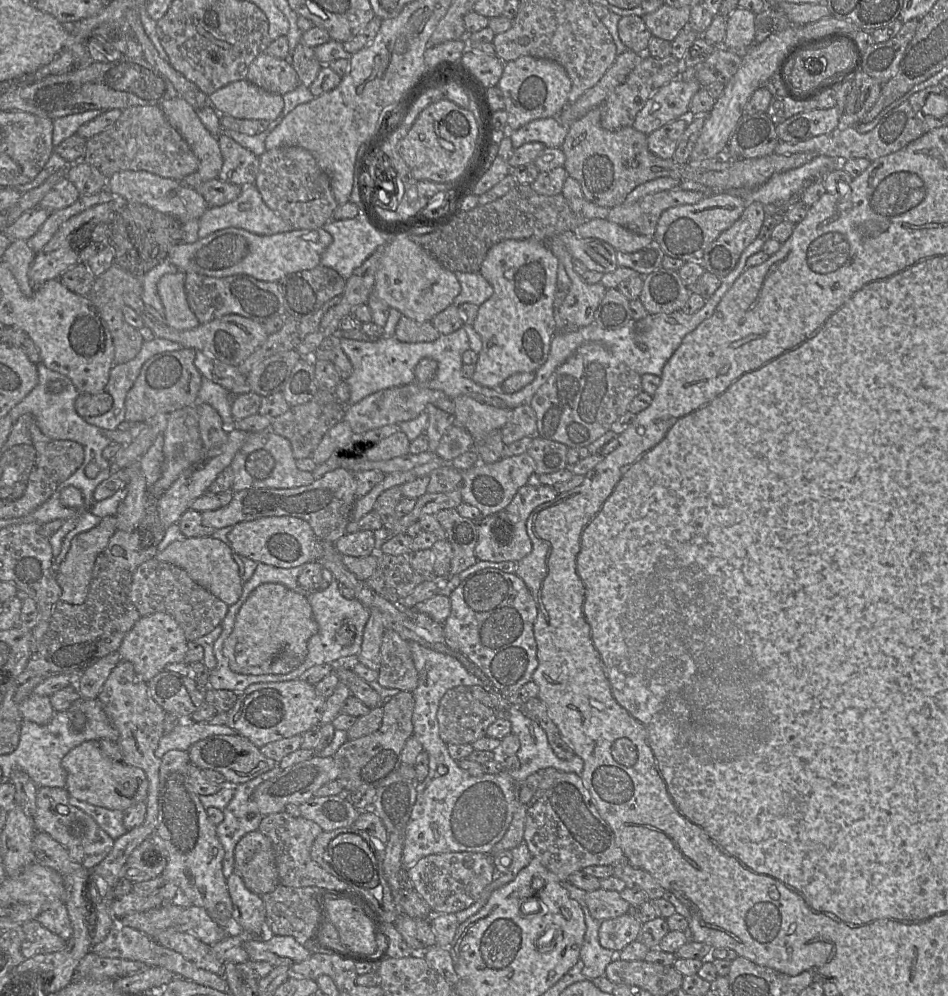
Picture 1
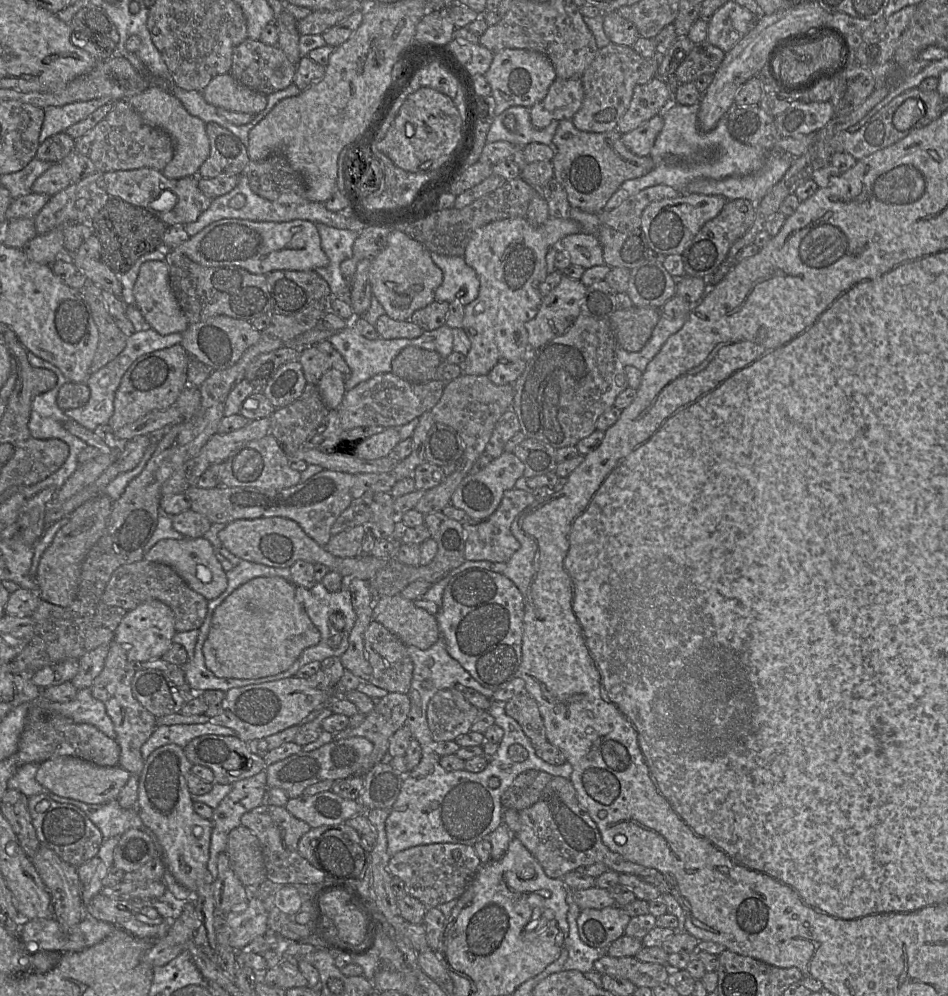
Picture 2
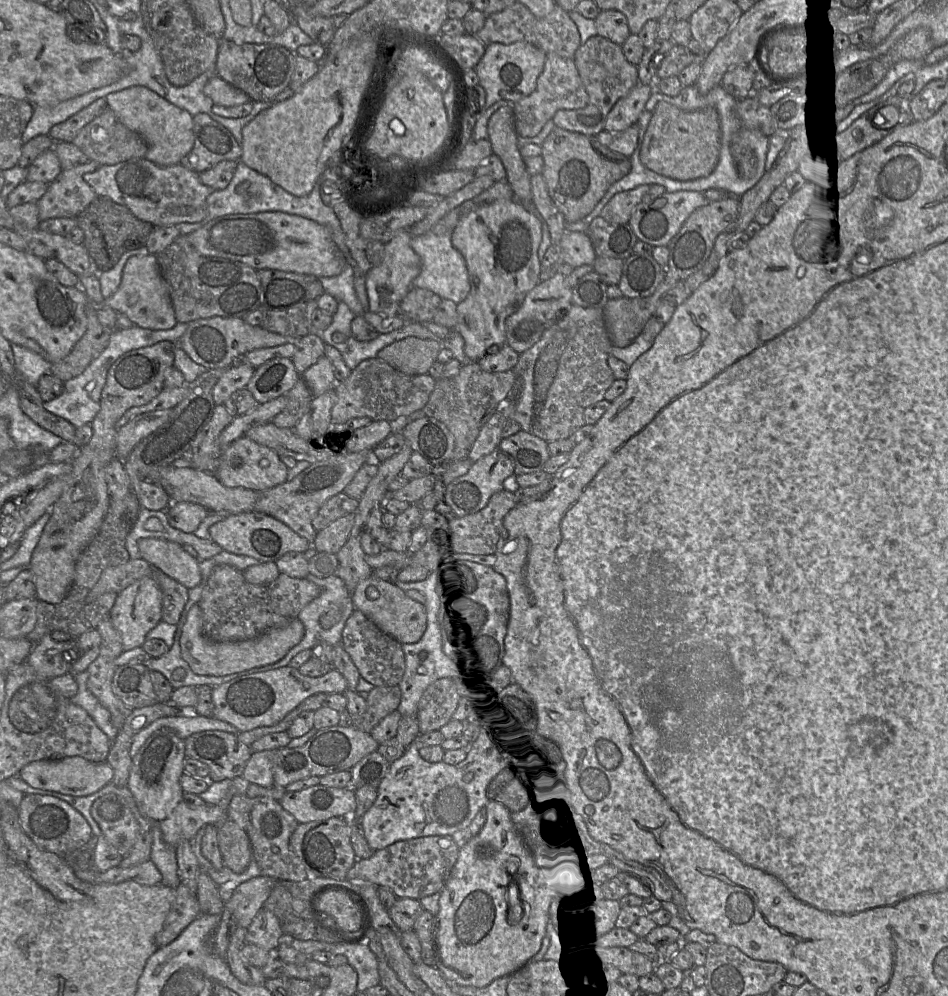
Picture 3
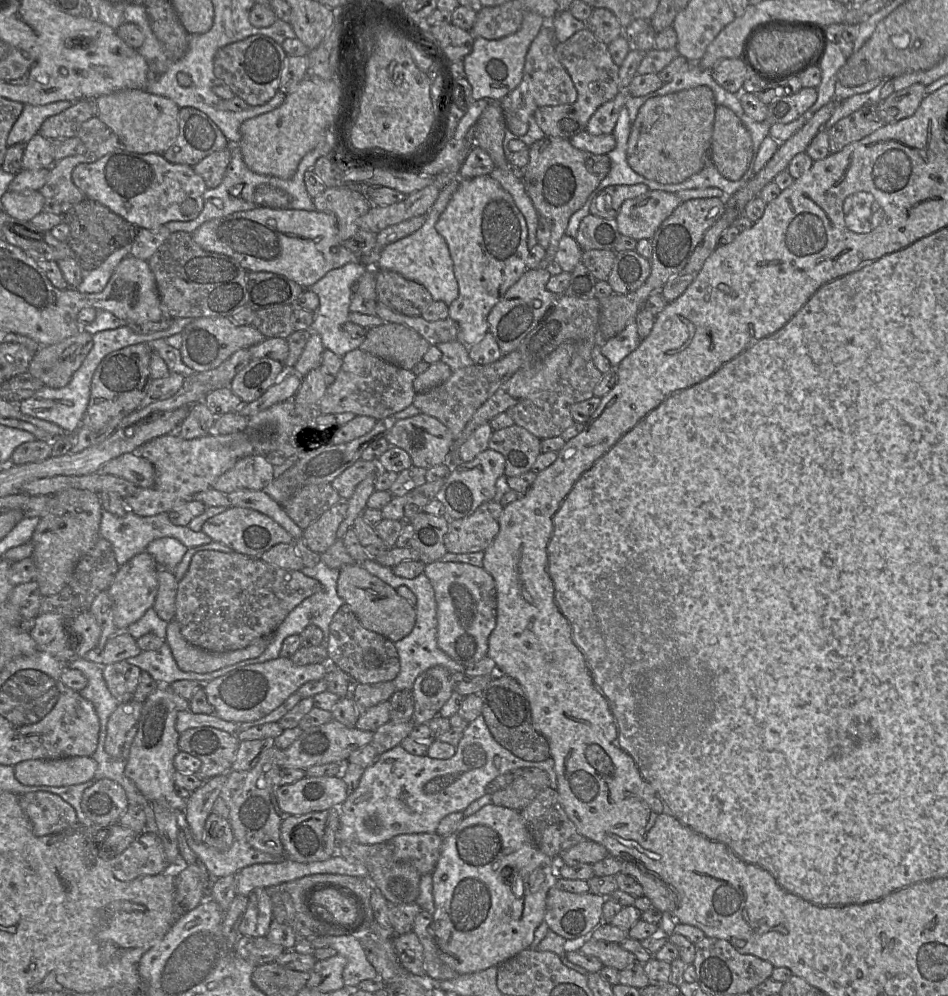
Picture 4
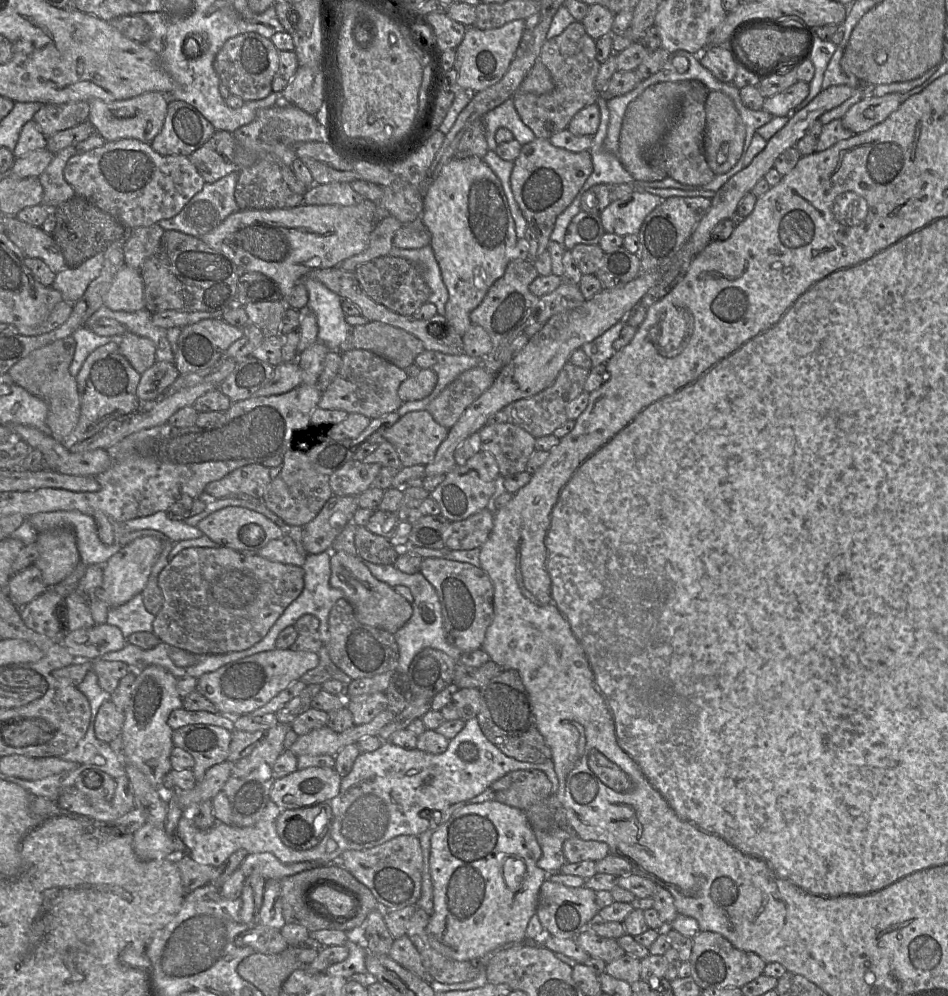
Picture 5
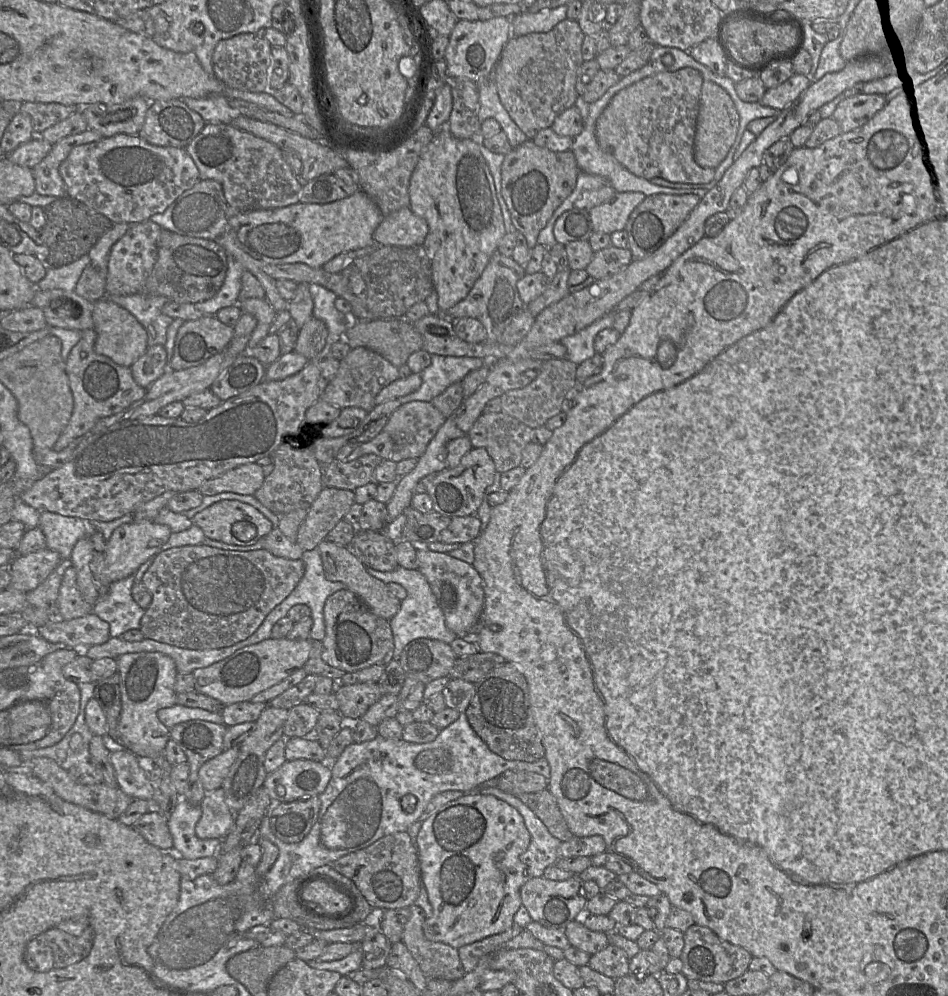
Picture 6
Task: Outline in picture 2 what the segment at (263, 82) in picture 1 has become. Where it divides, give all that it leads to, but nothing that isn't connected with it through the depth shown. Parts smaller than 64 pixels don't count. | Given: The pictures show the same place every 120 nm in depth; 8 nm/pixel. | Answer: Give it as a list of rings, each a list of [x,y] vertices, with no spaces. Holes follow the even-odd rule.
[[[249,38],[235,47],[229,72],[242,85],[264,95],[270,95],[290,86],[295,73],[296,65],[287,58],[279,46],[266,45]]]

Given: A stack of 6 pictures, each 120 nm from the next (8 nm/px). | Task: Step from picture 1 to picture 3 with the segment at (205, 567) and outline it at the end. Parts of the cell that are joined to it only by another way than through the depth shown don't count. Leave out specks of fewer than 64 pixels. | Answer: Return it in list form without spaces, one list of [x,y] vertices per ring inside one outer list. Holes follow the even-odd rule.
[[[144,538],[139,541],[139,550],[144,560],[186,588],[202,585],[200,560],[186,552],[183,545],[160,538]]]

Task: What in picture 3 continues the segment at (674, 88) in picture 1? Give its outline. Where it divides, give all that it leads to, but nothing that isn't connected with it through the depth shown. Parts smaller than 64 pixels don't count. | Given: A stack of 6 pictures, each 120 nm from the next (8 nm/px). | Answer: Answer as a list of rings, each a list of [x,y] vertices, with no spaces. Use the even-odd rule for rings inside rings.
[[[638,84],[619,99],[607,115],[604,130],[617,132],[635,125],[653,92],[649,84]]]

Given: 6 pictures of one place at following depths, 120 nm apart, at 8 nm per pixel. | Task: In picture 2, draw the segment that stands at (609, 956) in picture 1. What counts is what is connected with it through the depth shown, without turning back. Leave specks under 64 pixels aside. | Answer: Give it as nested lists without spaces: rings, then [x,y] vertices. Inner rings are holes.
[[[568,888],[566,900],[569,904],[567,914],[569,932],[564,941],[564,947],[568,951],[568,958],[563,965],[563,970],[577,970],[582,973],[592,971],[594,962],[602,956],[607,955],[608,951],[589,946],[581,940],[577,928],[577,917],[581,908],[573,901]]]

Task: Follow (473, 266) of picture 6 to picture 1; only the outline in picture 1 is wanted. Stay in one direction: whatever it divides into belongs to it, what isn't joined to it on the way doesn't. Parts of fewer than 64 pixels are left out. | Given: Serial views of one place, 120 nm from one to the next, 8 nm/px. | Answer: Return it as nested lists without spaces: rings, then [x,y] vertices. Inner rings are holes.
[[[607,219],[587,220],[573,230],[574,235],[582,238],[597,238],[607,242],[617,251],[633,253],[654,242],[653,236],[636,234]],[[504,240],[492,246],[480,274],[492,285],[492,296],[479,306],[471,325],[482,341],[472,379],[497,389],[516,373],[536,373],[548,360],[556,333],[554,298],[559,260],[537,240]]]

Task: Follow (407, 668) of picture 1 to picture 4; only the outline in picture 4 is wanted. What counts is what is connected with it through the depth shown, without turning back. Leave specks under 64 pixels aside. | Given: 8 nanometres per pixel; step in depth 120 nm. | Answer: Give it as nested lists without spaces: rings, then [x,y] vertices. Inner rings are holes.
[[[346,603],[333,616],[327,651],[329,661],[358,683],[375,684],[394,681],[400,672],[400,657],[395,643],[366,629]]]

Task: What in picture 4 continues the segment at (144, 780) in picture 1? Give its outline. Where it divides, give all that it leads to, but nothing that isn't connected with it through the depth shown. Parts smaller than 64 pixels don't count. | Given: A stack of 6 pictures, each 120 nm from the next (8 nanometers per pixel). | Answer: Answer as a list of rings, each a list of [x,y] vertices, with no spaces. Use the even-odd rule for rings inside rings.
[[[88,756],[26,760],[14,766],[14,775],[25,785],[61,787],[92,781],[97,766],[97,762]]]

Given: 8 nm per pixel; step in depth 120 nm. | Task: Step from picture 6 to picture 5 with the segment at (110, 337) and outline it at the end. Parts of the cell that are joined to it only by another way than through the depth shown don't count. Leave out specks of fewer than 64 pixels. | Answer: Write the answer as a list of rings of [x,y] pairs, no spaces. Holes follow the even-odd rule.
[[[127,331],[118,337],[116,341],[118,342],[120,353],[140,374],[157,361],[154,343],[149,338]]]

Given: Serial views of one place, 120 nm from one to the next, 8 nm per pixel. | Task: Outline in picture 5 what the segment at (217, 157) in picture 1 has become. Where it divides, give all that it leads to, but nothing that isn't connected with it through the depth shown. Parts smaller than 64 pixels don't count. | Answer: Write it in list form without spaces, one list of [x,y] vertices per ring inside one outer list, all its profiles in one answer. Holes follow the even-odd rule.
[[[146,92],[113,102],[99,99],[87,102],[90,106],[88,121],[94,127],[95,133],[101,135],[106,141],[132,138],[150,144],[163,127],[169,97],[160,92]]]

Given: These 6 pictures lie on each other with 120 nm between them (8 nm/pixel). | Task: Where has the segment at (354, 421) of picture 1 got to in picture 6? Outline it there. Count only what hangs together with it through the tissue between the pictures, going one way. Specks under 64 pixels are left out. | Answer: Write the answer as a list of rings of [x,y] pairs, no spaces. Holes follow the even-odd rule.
[[[365,347],[352,348],[340,360],[338,371],[321,394],[321,400],[340,409],[358,407],[369,412],[376,405],[379,392],[399,378],[398,368],[377,352]]]

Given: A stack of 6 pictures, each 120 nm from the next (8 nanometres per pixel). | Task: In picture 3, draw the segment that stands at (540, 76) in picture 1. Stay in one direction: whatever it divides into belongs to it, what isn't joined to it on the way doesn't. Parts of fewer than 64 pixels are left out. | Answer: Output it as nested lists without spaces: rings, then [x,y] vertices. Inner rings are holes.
[[[525,41],[508,45],[492,43],[485,48],[485,53],[474,67],[474,71],[478,75],[479,85],[486,93],[486,108],[500,100],[515,103],[536,89],[537,79],[543,71],[546,60],[546,53],[543,50]]]

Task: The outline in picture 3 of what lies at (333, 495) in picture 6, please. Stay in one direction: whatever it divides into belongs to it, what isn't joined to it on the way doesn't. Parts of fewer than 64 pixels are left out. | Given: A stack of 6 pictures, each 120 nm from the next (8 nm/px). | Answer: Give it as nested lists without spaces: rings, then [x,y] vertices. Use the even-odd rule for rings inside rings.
[[[349,514],[332,522],[316,534],[312,548],[320,553],[337,554],[347,542],[354,525],[354,514]]]

